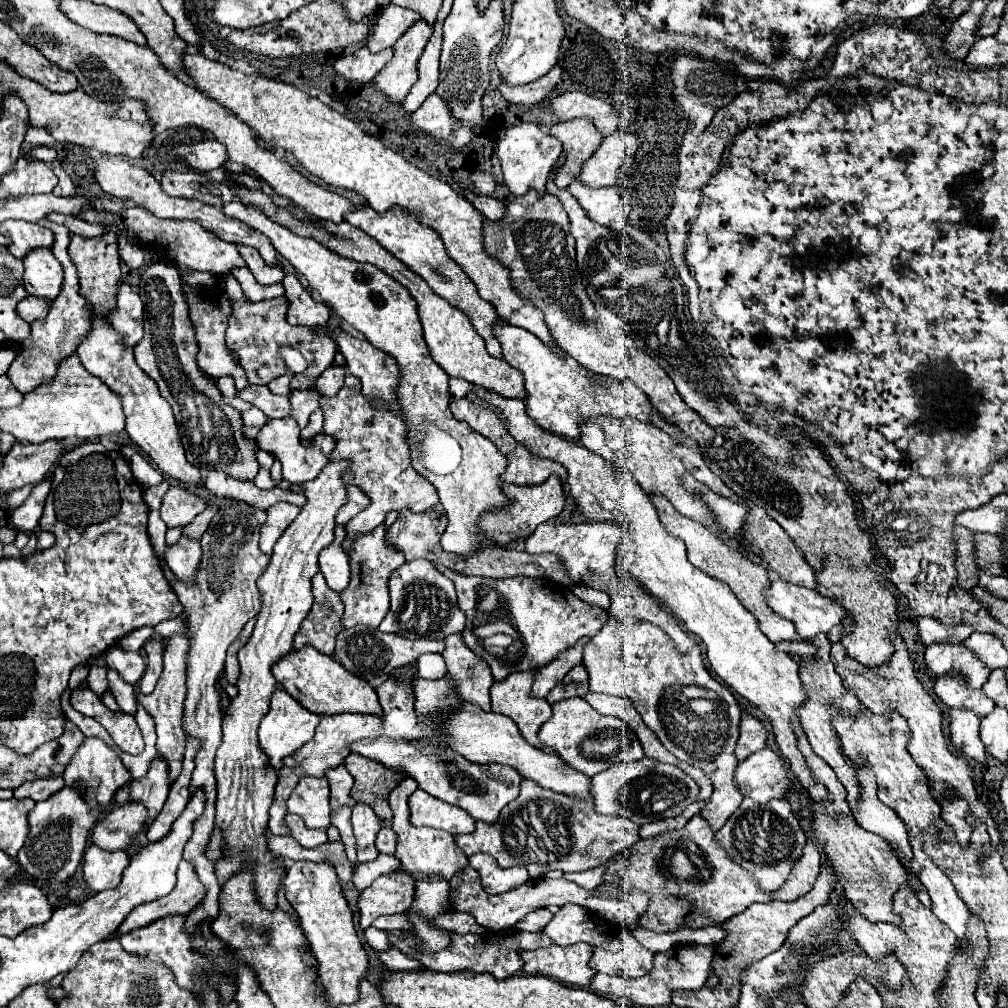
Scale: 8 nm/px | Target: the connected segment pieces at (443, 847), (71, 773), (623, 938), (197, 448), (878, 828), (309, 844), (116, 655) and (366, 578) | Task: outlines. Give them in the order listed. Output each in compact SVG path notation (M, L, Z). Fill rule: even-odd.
M403 778L403 782L399 782L391 794L389 794L389 804L393 810L393 820L391 820L391 828L397 834L397 850L395 856L401 860L401 868L405 868L407 872L421 872L421 874L441 874L445 880L451 880L451 876L455 872L459 872L461 868L467 866L467 856L459 850L459 846L455 844L453 836L443 832L443 830L433 830L433 828L417 828L409 822L409 804L407 798L417 790L419 784L415 784L413 778Z
M91 736L91 738L85 738L83 744L77 748L75 756L71 756L71 760L69 760L69 764L63 772L63 778L65 778L67 784L75 784L77 780L83 780L87 804L89 806L97 804L99 808L109 808L109 802L111 802L113 794L117 792L117 788L121 788L123 784L127 784L131 780L131 774L123 766L117 752L103 738Z
M567 904L561 906L561 910L553 916L553 920L545 926L543 930L555 944L559 946L569 946L577 942L587 942L593 946L593 968L603 974L617 974L617 976L627 976L627 978L639 978L645 976L653 968L653 952L643 948L629 930L621 928L621 932L611 932L611 926L605 924L603 918L597 914L577 906L577 904Z
M163 262L149 264L143 270L143 276L139 282L139 296L145 304L145 336L135 346L135 360L139 368L157 382L161 396L171 404L175 422L179 424L179 436L183 440L187 460L191 460L197 468L205 468L205 470L215 468L237 480L251 480L251 472L257 472L255 452L259 452L259 444L257 440L249 440L243 434L241 412L235 408L229 408L229 404L223 404L223 396L217 388L217 380L205 374L197 364L199 344L195 338L195 328L189 320L189 306L183 294L183 282L179 278L177 268L171 264L163 264Z
M857 766L855 770L861 784L861 798L855 820L859 822L861 828L883 836L891 844L897 844L905 856L911 856L907 828L899 820L899 816L877 798L877 784L873 772L869 768L857 768Z
M287 814L285 816L285 822L287 826L291 828L291 836L305 848L315 848L315 846L321 846L327 842L327 834L325 832L317 832L317 830L309 830L303 822L301 816L297 814Z
M111 648L105 652L105 664L117 670L129 684L137 684L146 669L145 660L138 652L123 652L119 648Z
M379 526L369 534L357 536L349 558L351 558L351 582L341 592L341 600L345 604L345 614L341 618L341 624L345 628L353 628L357 624L377 628L381 624L383 616L389 612L387 580L389 580L391 572L397 570L405 562L405 558L403 558L403 554L399 554L395 548L391 548L385 542L385 526Z

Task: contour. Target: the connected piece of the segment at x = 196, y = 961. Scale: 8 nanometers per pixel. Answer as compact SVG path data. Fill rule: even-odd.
M169 916L167 920L155 920L155 922L147 924L147 928L137 928L135 932L123 934L119 938L119 942L127 952L147 956L149 960L171 968L177 984L181 984L181 988L193 992L194 984L191 976L195 974L195 968L203 968L203 972L207 972L207 976L217 976L217 972L213 970L211 962L203 960L201 956L195 956L195 948L191 948L191 940L187 940L187 932L183 932L183 920L185 918L187 916Z

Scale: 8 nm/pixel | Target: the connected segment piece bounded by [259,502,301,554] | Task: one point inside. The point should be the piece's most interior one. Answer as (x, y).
(279, 516)

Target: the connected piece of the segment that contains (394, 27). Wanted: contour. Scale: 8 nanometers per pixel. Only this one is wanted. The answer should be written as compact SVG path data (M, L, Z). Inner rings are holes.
M389 4L383 14L379 16L373 36L367 42L367 48L371 52L379 52L383 48L389 48L397 42L397 38L413 24L417 22L421 16L419 12L411 12L411 8L401 8L395 4Z

